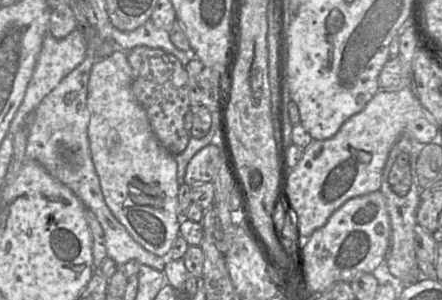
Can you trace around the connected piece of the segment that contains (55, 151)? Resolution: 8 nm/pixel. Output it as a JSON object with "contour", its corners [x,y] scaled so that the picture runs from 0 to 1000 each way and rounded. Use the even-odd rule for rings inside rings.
{"contour":[[[195,77],[174,97],[190,117],[197,173],[190,203],[156,243],[109,317],[100,323],[77,380],[59,490],[59,533],[79,533],[104,570],[152,620],[219,723],[238,787],[242,857],[269,887],[292,867],[310,867],[369,907],[378,860],[335,840],[308,807],[285,760],[262,730],[238,677],[224,593],[204,507],[199,423],[204,370],[199,360],[199,280],[217,197],[217,167],[233,143],[215,97]]]}

